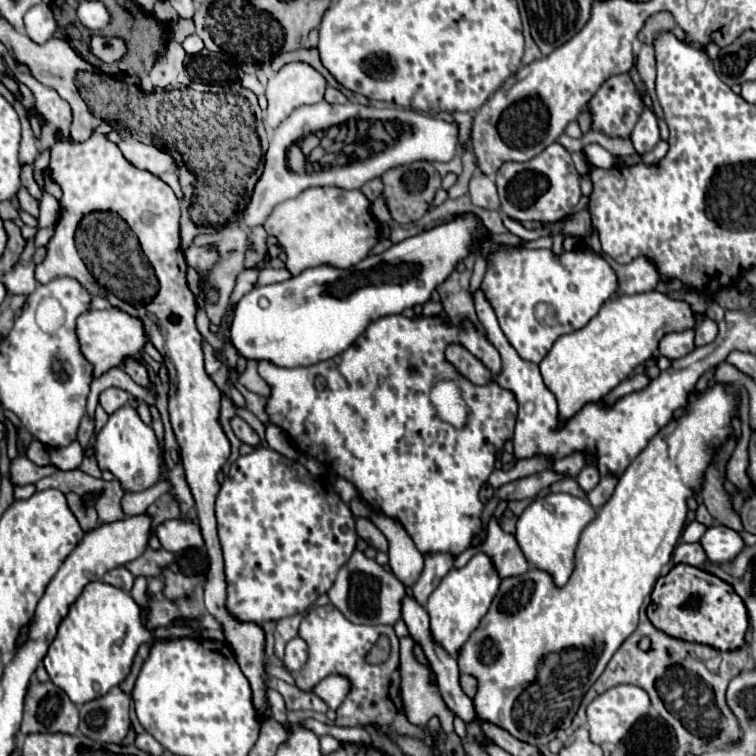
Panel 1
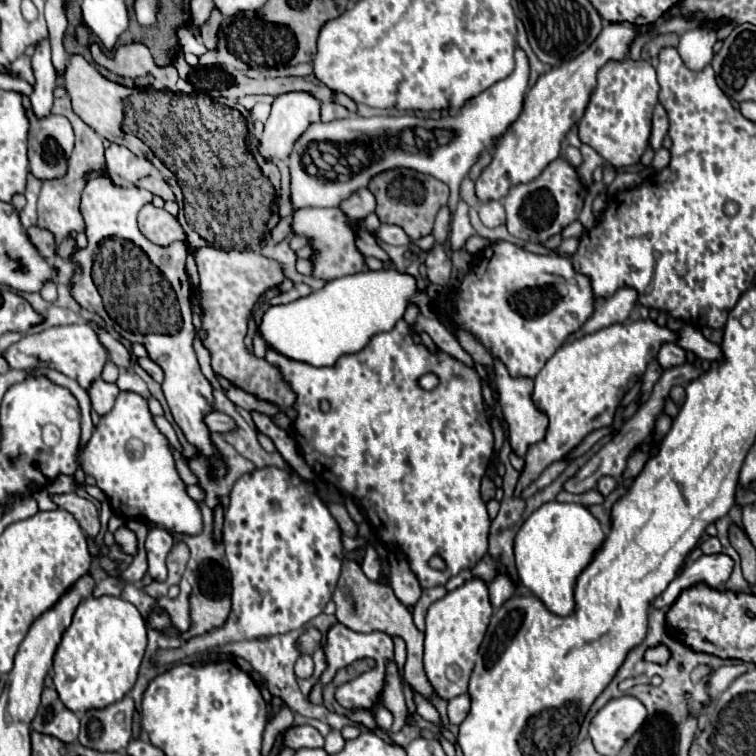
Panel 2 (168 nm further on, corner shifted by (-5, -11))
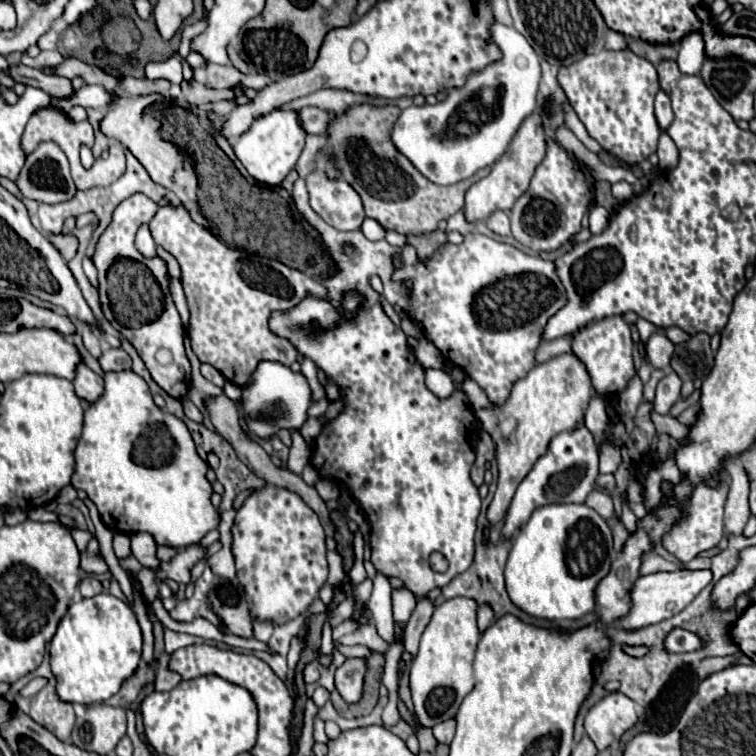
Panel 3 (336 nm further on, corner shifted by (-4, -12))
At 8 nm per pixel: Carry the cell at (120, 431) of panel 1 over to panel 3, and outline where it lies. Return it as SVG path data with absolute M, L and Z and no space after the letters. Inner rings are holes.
M105 372L103 380L103 394L85 410L83 436L75 448L77 466L71 478L73 488L87 492L89 500L97 506L103 524L113 532L147 532L157 546L179 550L197 544L209 530L219 526L221 512L211 504L213 486L205 476L209 464L197 454L191 432L177 416L157 408L149 386L135 372Z

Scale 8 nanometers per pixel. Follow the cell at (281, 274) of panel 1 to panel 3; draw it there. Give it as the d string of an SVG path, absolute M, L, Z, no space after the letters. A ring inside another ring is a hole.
M307 296L289 312L271 314L269 326L275 334L287 338L299 354L315 360L343 394L343 410L315 438L311 462L321 478L343 482L351 490L351 498L361 506L371 526L371 562L377 572L387 578L401 578L417 598L449 584L473 562L473 538L481 512L477 486L469 478L475 462L477 420L467 396L455 390L453 396L439 400L433 392L425 392L423 368L407 346L407 336L389 320L379 301L372 308L361 310L354 320L345 321L329 302ZM311 320L323 324L323 336L307 336L303 332ZM433 550L445 554L449 562L445 574L431 570L429 556Z

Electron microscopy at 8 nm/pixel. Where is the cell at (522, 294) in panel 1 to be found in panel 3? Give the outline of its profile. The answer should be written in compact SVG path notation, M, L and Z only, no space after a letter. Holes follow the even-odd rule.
M465 234L461 244L443 244L431 258L419 260L417 250L409 244L401 248L401 266L395 268L391 278L403 286L407 300L407 316L417 322L425 336L435 344L449 364L461 368L475 380L487 394L489 402L503 404L511 386L535 366L535 350L541 342L545 322L565 306L565 290L555 274L555 266L539 256L529 256L509 244L497 242L483 234ZM405 284L411 284L407 290Z

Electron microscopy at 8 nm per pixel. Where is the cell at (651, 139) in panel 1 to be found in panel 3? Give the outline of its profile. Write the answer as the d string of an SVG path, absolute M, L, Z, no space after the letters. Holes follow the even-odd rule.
M659 90L657 96L655 96L655 116L657 116L657 122L663 130L669 128L669 124L673 122L673 108L671 108L671 98Z

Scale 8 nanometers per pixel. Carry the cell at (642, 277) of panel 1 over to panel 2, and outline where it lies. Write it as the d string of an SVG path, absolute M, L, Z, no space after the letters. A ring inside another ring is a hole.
M622 287L618 289L614 295L610 295L608 299L600 299L596 301L596 311L594 315L584 323L584 327L574 333L570 337L572 339L578 339L586 333L592 333L592 331L598 331L602 327L608 327L608 325L614 325L614 323L622 323L630 317L632 309L638 305L638 293L636 289L632 287Z

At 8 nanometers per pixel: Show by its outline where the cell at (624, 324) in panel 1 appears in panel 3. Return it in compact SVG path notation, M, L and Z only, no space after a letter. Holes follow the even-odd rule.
M561 354L533 366L525 378L517 380L507 404L493 404L475 412L479 426L495 442L495 460L499 470L497 490L487 508L487 520L491 526L503 520L519 482L531 470L535 460L547 452L551 438L559 432L573 430L579 422L583 422L583 414L591 396L595 396L595 390L583 362L575 354Z

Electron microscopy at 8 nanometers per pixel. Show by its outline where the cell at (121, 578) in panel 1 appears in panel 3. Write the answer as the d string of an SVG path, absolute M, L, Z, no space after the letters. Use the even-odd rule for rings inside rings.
M93 576L81 578L81 582L79 582L79 594L83 598L91 598L91 596L97 596L101 592L103 592L103 586L101 586L101 582L97 578L93 578Z

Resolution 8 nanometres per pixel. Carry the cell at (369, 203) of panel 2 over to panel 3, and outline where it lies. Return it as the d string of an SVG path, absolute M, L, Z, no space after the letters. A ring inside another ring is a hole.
M313 170L305 178L311 208L337 230L359 230L365 220L359 194L345 180L327 180L323 172Z

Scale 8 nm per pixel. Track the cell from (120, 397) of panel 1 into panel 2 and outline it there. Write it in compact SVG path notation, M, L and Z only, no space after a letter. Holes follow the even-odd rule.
M98 379L92 383L88 395L92 401L92 409L100 417L104 417L104 415L108 415L108 411L112 411L114 403L116 403L116 395L120 395L120 389L112 383L104 383L102 379Z

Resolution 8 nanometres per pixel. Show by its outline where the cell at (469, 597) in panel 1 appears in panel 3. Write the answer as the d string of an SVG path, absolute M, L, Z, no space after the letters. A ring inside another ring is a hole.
M451 598L435 608L431 622L427 624L419 654L411 664L411 698L419 724L433 728L435 724L455 716L459 704L473 688L473 656L479 640L477 630L477 604L471 598Z

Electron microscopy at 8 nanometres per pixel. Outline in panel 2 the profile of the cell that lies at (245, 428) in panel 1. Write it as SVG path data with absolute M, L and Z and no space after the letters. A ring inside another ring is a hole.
M218 411L208 413L204 421L210 431L218 431L218 433L234 433L236 431L236 421L224 413L218 413Z

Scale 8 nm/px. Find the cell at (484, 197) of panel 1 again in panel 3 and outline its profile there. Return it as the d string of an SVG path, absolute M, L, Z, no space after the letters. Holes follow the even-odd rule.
M501 210L495 212L495 214L491 214L485 220L485 224L487 224L487 228L491 228L499 236L509 236L511 234L511 230L509 230L509 216L505 212L501 212Z

